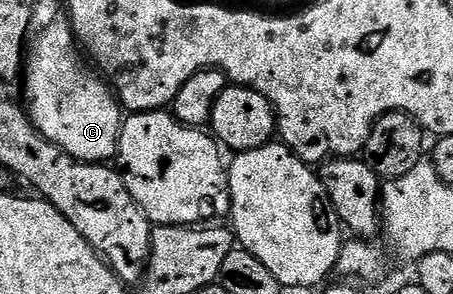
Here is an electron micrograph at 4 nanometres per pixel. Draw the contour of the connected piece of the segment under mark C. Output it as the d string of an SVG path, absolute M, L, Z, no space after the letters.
M70 22L51 23L40 33L35 48L32 51L30 48L26 56L25 74L21 79L23 95L27 98L25 110L31 118L31 124L51 143L65 149L65 153L69 153L71 158L79 159L83 163L103 165L114 160L119 154L119 134L123 128L125 111L114 90L90 66L87 68L79 60L78 50L80 51L80 48L77 46Z

